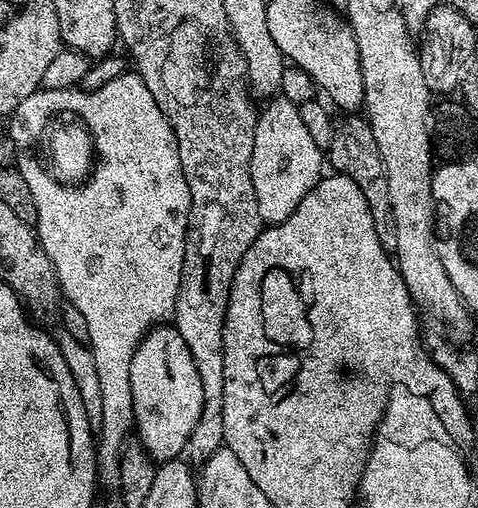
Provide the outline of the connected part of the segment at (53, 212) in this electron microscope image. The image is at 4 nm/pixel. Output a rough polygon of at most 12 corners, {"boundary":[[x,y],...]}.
{"boundary":[[134,71],[37,95],[83,122],[82,183],[27,169],[83,316],[97,477],[135,419],[129,363],[174,314],[175,136]]}

